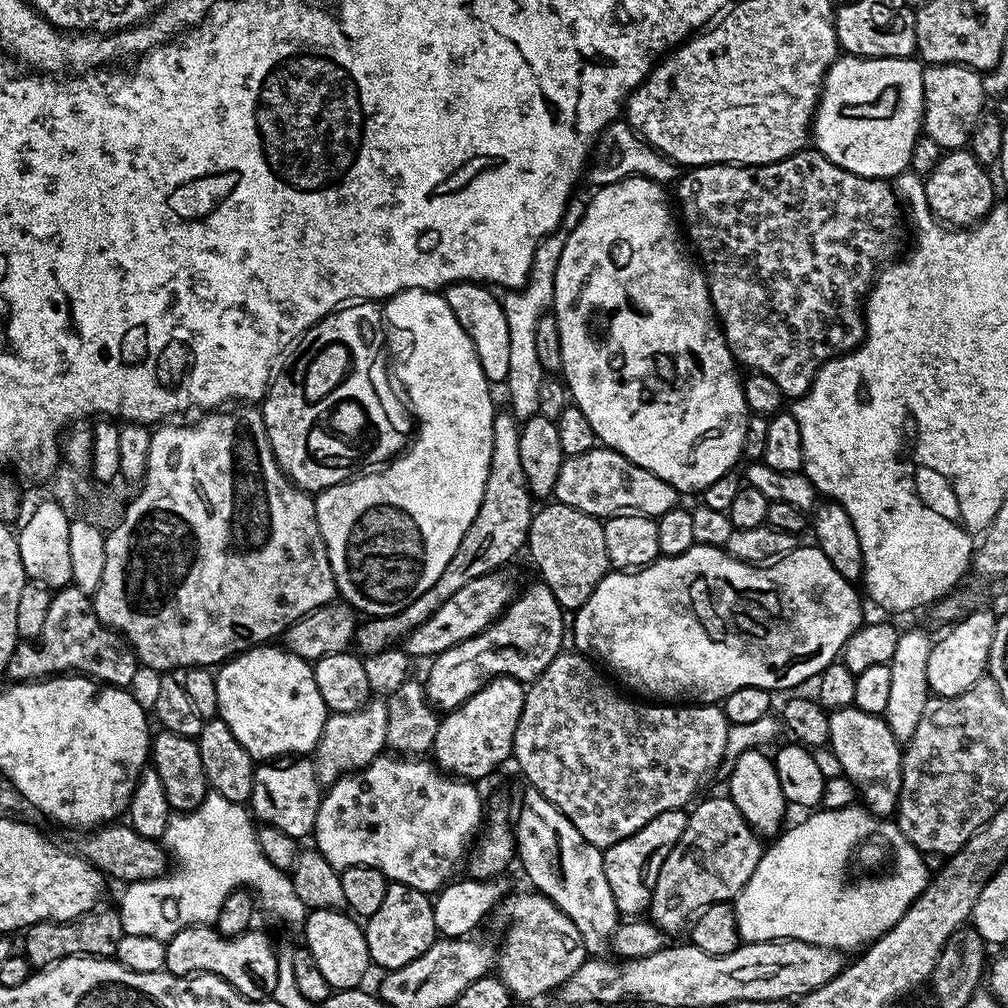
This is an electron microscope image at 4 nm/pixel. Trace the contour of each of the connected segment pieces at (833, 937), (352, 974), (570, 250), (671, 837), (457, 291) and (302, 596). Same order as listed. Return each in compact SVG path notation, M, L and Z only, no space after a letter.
M863 806L842 810L816 810L805 816L808 817L801 824L796 824L793 828L785 827L765 847L754 874L750 874L750 882L746 882L746 886L736 896L734 907L741 941L757 944L767 940L801 940L814 946L835 948L841 954L848 954L851 948L863 949L882 934L889 932L900 921L902 914L906 914L912 903L928 889L929 861L925 853L918 851L913 844L903 838L896 838L892 844L892 852L890 848L892 869L888 876L856 880L853 884L848 884L844 877L848 872L848 860L850 864L856 849L869 838L875 837L872 835L876 832L877 817Z
M317 908L309 911L308 919L302 925L303 943L314 954L314 963L318 971L326 977L326 982L334 990L341 988L359 988L365 982L364 975L372 964L366 946L364 928L359 919L353 918L347 911L334 908Z
M631 176L629 180L614 182L610 186L593 191L592 201L587 201L582 222L578 222L578 226L574 226L572 232L560 244L558 270L552 283L552 308L558 322L558 334L562 338L562 380L574 404L589 419L597 441L622 453L630 462L650 470L650 474L658 474L658 478L670 482L670 486L674 486L677 492L699 493L706 486L710 486L710 482L722 478L722 474L737 467L736 459L739 461L742 456L750 413L744 397L742 376L736 373L736 359L728 349L728 343L724 340L724 329L720 327L716 309L712 306L708 279L704 277L697 261L684 253L686 244L682 239L673 205L672 208L668 205L668 196L664 192L667 191L661 185L641 176Z
M675 808L666 814L658 814L658 818L646 822L646 826L630 834L630 838L622 838L622 842L603 849L606 879L610 881L616 911L621 917L636 918L647 913L654 882L658 882L658 870L662 870L662 862L666 862L682 830L686 830L687 821L688 812Z
M471 280L449 284L442 292L450 310L454 310L454 318L458 318L458 326L462 326L470 342L474 342L478 363L482 365L488 381L504 382L510 374L510 325L506 323L506 310L501 297L495 294L491 287Z
M232 406L227 410L212 410L201 416L204 417L197 424L168 422L152 432L148 469L139 485L140 493L132 501L127 501L122 522L118 522L114 531L107 533L106 570L102 570L102 582L92 596L97 618L107 628L120 633L136 651L137 661L143 667L145 664L153 668L156 674L168 674L176 670L172 668L183 670L197 666L219 666L261 642L275 641L272 639L276 635L277 639L293 620L300 619L318 606L333 603L338 596L326 542L318 526L316 501L303 488L297 488L278 466L266 434L263 411L256 406Z

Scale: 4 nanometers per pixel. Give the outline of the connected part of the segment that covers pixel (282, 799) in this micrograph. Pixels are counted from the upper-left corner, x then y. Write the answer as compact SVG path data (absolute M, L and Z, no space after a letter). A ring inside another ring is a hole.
M292 758L287 762L264 762L254 774L250 812L257 821L273 824L278 830L286 830L286 834L303 838L316 827L321 795L322 785L318 782L311 759Z

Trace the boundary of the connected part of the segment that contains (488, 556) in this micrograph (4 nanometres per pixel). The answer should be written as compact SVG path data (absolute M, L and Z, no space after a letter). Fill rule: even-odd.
M497 411L492 420L492 453L490 454L490 470L484 483L482 506L478 506L478 514L474 514L474 522L470 522L470 530L458 542L458 550L454 550L454 558L450 558L446 570L442 570L442 578L430 586L426 594L422 594L410 606L406 606L393 616L373 616L365 619L357 627L354 648L365 657L387 648L399 645L408 633L422 626L429 620L449 598L454 598L466 582L474 582L474 578L482 578L487 572L495 572L505 567L504 563L523 549L528 542L528 531L534 511L534 497L528 488L528 479L522 470L522 454L518 454L521 425L511 411Z

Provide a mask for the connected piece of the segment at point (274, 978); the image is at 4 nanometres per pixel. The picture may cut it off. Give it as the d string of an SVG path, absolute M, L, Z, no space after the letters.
M193 924L191 928L178 930L178 934L174 934L166 942L164 967L176 976L195 976L198 972L214 974L230 982L230 986L234 986L234 990L238 990L238 994L242 994L248 1000L267 1000L275 997L276 987L280 984L280 964L276 961L276 952L272 949L267 934L255 930L239 932L237 936L224 936L215 927L207 924Z

